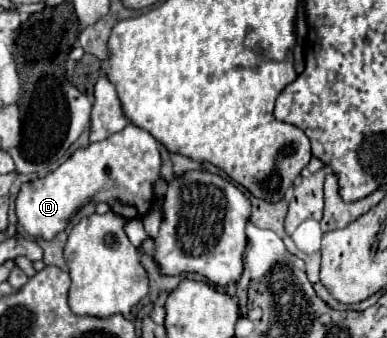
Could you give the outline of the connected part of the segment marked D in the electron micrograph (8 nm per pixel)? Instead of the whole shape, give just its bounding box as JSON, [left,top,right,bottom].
[16,124,162,240]

